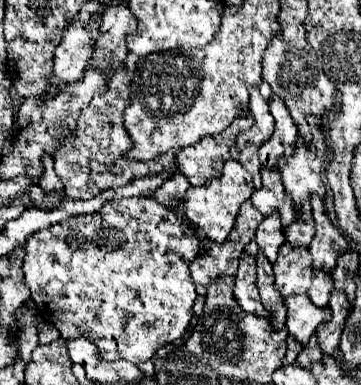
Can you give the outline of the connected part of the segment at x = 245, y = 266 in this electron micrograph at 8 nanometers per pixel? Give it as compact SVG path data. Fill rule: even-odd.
M243 252L241 254L241 262L239 262L239 270L235 276L235 288L233 288L233 296L237 300L237 304L255 316L265 316L269 318L267 310L261 306L259 300L259 290L255 284L255 256Z

